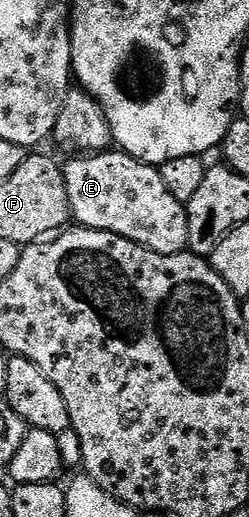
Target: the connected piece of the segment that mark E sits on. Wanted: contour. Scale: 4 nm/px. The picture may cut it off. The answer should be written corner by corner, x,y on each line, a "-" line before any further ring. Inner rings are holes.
122,150
79,154
71,159
75,160
69,161
68,164
64,163
62,170
65,174
65,190
69,196
71,219
78,227
129,238
157,254
177,254
187,248
191,229
187,209
184,204
177,202
177,198
173,198
169,186
165,186
165,178
161,178
156,165
141,162

